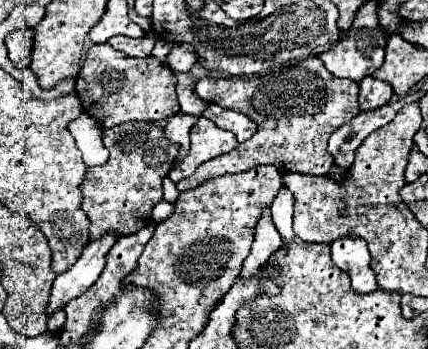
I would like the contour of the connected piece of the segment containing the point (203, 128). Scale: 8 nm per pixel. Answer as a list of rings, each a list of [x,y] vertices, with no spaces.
[[[199,117],[199,121],[191,127],[191,151],[189,155],[175,167],[175,173],[169,173],[169,177],[177,183],[189,175],[211,157],[223,155],[237,147],[237,139],[233,139],[231,131],[225,131],[217,127],[213,121]]]

